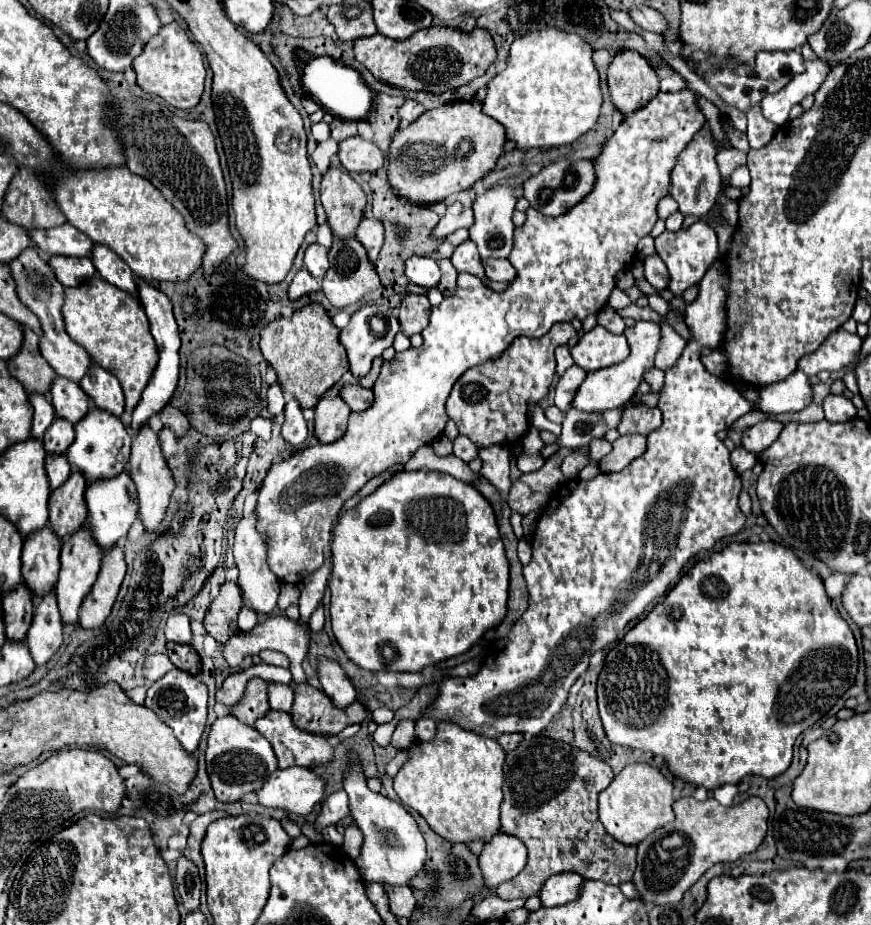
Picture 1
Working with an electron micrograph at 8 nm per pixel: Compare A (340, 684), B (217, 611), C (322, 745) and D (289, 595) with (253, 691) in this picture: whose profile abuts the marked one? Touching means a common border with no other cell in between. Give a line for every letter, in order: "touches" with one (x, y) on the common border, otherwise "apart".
A: apart
B: apart
C: touches (261, 716)
D: apart

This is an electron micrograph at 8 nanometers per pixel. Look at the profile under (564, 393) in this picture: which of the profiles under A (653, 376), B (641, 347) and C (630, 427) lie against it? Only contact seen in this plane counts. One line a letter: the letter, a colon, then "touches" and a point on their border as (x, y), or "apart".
A: apart
B: touches (577, 390)
C: apart

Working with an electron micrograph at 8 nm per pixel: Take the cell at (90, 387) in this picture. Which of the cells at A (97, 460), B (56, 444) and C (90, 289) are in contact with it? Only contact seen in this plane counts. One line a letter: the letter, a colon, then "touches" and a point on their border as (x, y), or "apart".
A: touches (106, 410)
B: apart
C: touches (119, 383)

